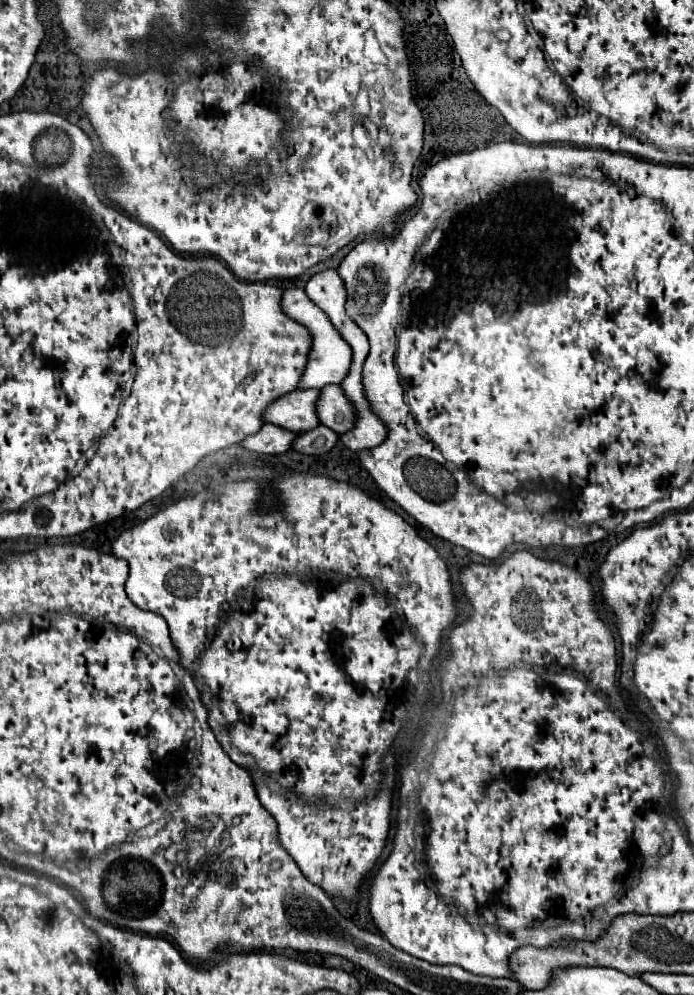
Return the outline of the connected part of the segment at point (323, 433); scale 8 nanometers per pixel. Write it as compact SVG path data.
M317 425L315 429L307 431L307 433L297 433L295 441L291 443L291 449L305 453L305 455L323 455L327 453L335 443L337 443L339 435L323 425Z

